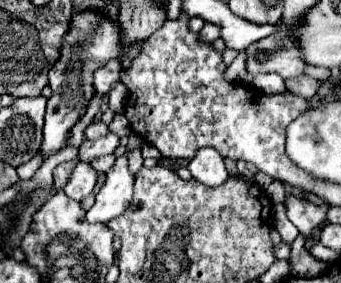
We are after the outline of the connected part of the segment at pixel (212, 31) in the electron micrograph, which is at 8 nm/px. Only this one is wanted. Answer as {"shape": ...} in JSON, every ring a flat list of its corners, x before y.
{"shape":[[206,22,204,28,200,30,200,34,204,34,204,36,200,36,200,40,204,40,204,42,214,42,214,40,220,38,220,30,222,30,222,28,220,28,218,24]]}

